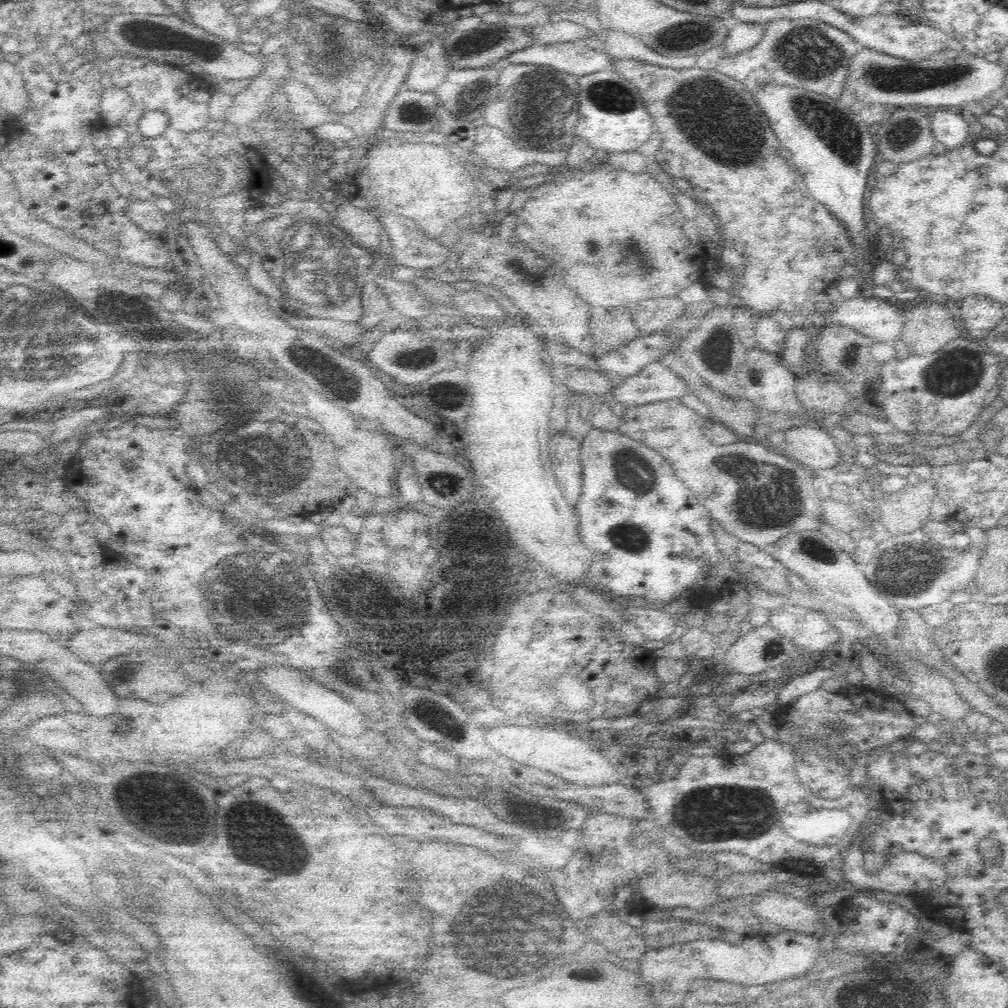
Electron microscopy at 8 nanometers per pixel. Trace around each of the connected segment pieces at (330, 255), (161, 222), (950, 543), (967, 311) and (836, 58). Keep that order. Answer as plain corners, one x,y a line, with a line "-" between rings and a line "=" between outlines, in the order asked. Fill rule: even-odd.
323,220
320,225
309,225
305,229
310,237
310,251
305,248
303,252
298,251
300,250
298,247
284,246
284,266
287,268
282,268
284,271
280,274
272,270
270,272
272,280
286,281
285,286
282,287
288,292
294,308
300,310
300,312
295,312
298,315
357,323
362,316
361,286
372,275
368,274
368,270
378,265
372,260
376,252
356,246
347,232
331,220
=
131,196
126,212
140,229
163,237
166,231
166,215
159,211
155,201
=
929,520
924,524
924,528
920,532
914,532
910,536
910,541
933,543
938,545
954,548
958,551
968,548
972,544
970,538
964,532
956,532
954,528
950,528
948,524
936,524
=
966,298
962,300
962,312
955,308
958,324
965,330
969,340
983,338
1002,318
1002,306
990,298
=
781,17
760,26
763,28
762,39
756,45
734,54
724,53
723,45
711,48
710,52
697,55
698,67
714,68
740,80
750,92
758,92
766,85
778,85
826,95
834,100
842,96
851,58
865,46
847,31
824,21

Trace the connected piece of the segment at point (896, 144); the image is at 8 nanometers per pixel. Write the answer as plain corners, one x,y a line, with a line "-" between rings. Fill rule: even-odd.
896,108
890,111
883,122
874,128
876,132
878,160
889,160
897,165
902,162
910,162
916,158
922,158
932,153
932,147
936,140
931,129
931,108

